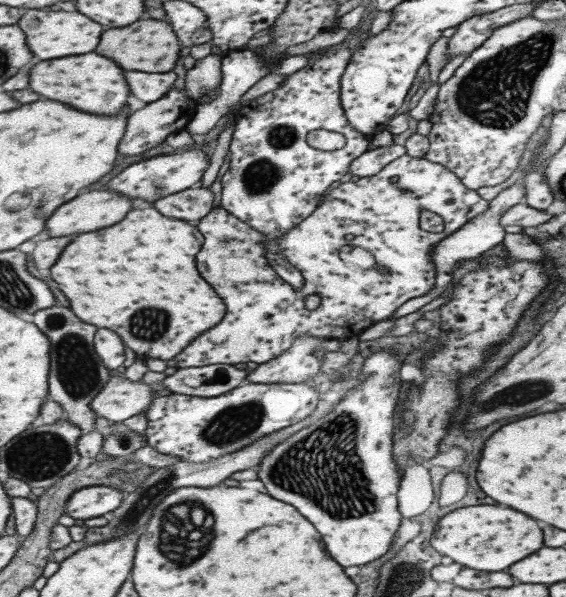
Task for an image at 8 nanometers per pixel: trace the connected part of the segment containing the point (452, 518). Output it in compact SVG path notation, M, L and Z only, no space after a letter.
M472 505L444 515L430 537L432 549L476 571L502 571L542 547L542 533L534 519L508 507Z

